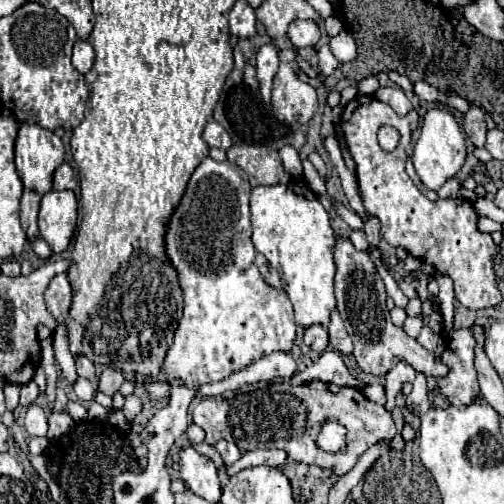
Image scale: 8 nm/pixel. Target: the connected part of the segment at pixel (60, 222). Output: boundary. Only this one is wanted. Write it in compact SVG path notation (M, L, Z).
M49 191L41 197L39 231L53 253L63 253L77 225L77 199L73 191Z

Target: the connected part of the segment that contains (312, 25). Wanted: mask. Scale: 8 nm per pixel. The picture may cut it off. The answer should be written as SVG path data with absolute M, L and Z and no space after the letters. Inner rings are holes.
M297 19L289 25L287 37L295 49L303 49L303 47L313 47L319 41L321 33L319 33L319 27L315 21L299 21Z

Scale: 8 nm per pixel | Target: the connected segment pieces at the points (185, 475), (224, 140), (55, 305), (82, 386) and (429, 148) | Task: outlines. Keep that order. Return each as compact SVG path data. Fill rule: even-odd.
M183 445L179 449L179 477L185 485L199 497L219 503L221 485L217 477L217 469L213 461L201 453L197 453L191 445Z
M209 119L209 123L205 125L203 141L205 141L209 147L219 147L219 149L225 149L225 151L233 145L229 133L227 133L215 119Z
M65 273L51 279L45 291L45 303L47 303L47 311L55 317L57 325L63 325L71 307L71 287Z
M79 377L73 387L75 387L75 393L77 393L77 397L79 397L81 401L91 401L91 399L95 397L95 389L93 389L93 385L91 385L87 379L81 379L81 377Z
M435 105L423 117L421 135L419 135L419 139L415 143L415 151L413 151L413 165L415 165L415 171L421 179L421 183L427 189L437 191L447 179L451 179L459 173L459 169L463 167L463 161L465 161L465 137L461 133L461 127L459 127L453 111L449 111L443 105Z

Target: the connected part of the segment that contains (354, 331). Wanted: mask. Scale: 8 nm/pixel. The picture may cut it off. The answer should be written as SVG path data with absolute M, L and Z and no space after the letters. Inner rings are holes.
M337 237L337 249L335 249L335 299L337 299L337 311L341 313L341 319L345 321L347 333L353 339L353 357L357 365L371 375L385 375L389 373L399 361L409 363L415 371L421 371L425 375L431 375L435 379L445 377L449 373L449 367L431 351L421 347L413 337L409 337L403 329L395 327L389 317L389 309L385 307L385 285L379 277L371 257L365 251L357 251L349 239Z

